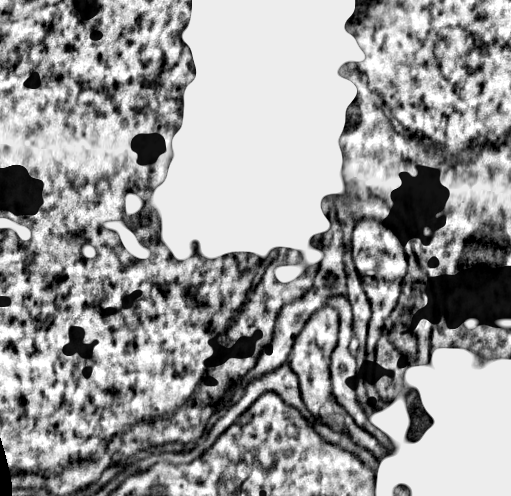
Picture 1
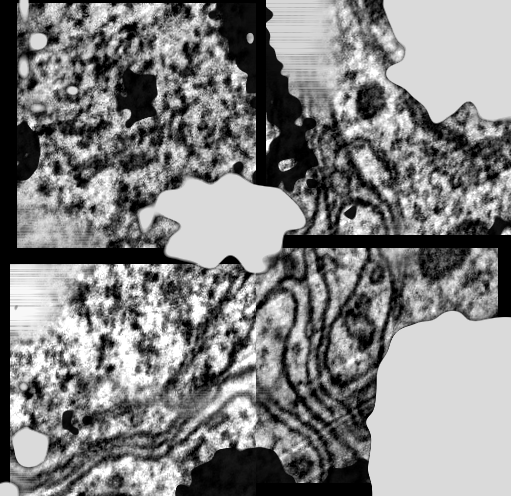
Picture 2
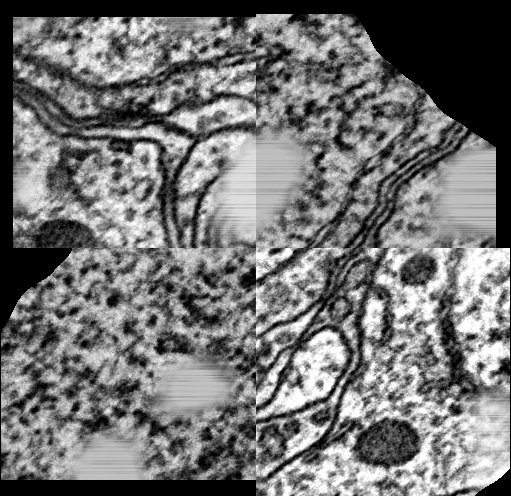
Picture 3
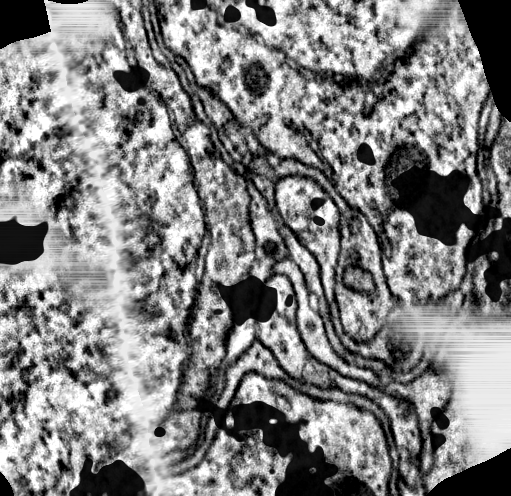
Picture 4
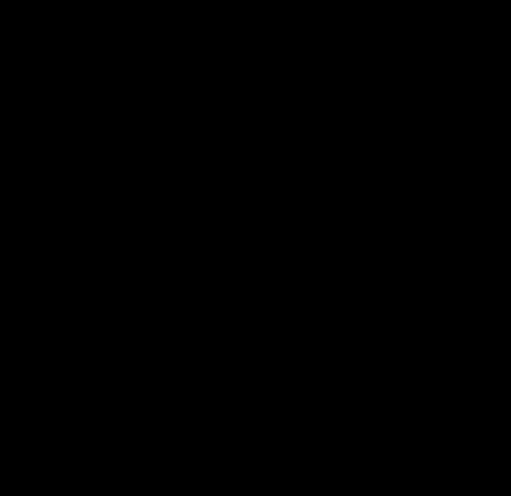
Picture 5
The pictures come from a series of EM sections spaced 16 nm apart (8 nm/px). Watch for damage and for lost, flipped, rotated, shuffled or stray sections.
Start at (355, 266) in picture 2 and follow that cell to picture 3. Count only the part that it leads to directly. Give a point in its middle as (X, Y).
(314, 371)

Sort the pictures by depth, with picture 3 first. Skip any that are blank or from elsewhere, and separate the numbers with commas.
3, 2, 4, 1

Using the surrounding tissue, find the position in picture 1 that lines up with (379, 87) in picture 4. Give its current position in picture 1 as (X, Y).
(461, 166)

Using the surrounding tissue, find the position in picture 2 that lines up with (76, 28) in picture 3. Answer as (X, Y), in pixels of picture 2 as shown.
(103, 364)

